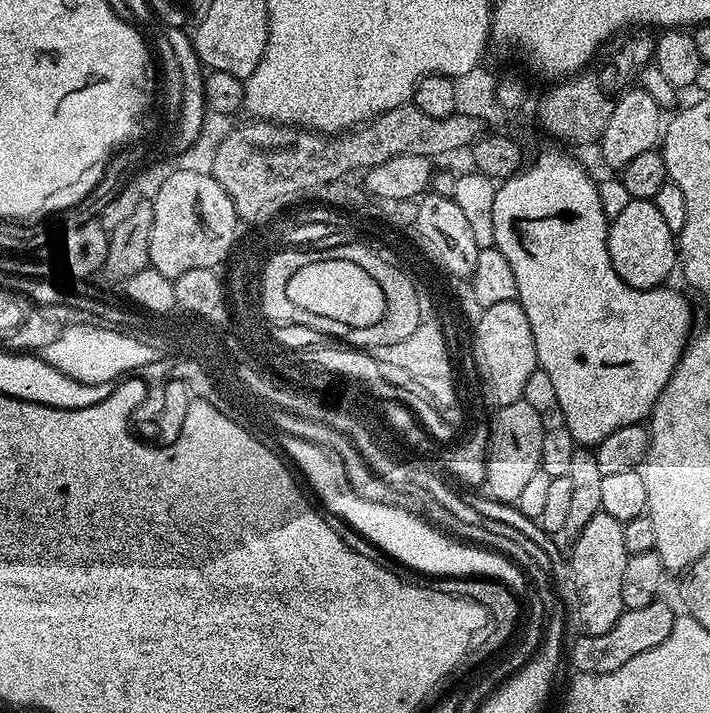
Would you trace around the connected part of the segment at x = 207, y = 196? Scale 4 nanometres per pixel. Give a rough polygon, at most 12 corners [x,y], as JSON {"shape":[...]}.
{"shape":[[177,167],[151,202],[148,262],[175,281],[237,243],[230,194]]}

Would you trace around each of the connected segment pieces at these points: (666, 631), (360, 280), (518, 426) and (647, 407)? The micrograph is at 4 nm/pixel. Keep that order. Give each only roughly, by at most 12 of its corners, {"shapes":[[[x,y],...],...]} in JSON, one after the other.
{"shapes":[[[664,598],[627,609],[606,634],[577,635],[576,672],[610,674],[674,630]],[[313,264],[288,288],[309,317],[375,324],[386,301],[352,264]],[[523,399],[488,424],[483,487],[515,505],[542,462],[542,418]],[[587,170],[497,187],[494,246],[580,446],[647,421],[694,332],[614,270]]]}

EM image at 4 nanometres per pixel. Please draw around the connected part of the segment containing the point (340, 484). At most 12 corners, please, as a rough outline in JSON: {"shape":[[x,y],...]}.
{"shape":[[287,435],[289,461],[312,460],[329,517],[405,569],[525,587],[512,561],[447,540],[412,510],[354,494],[327,447]]}

